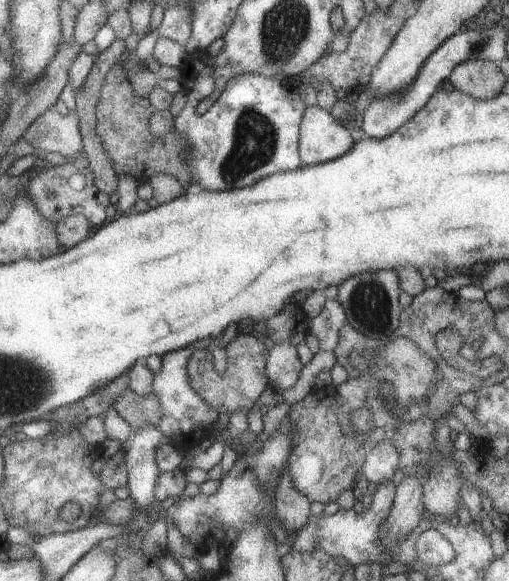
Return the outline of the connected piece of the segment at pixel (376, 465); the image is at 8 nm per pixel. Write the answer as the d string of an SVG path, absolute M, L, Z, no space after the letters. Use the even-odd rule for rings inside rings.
M381 440L368 448L362 465L363 477L376 485L390 480L399 466L399 452L389 440Z

